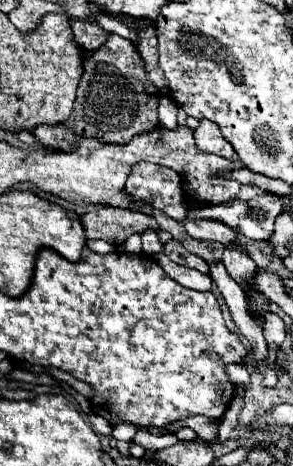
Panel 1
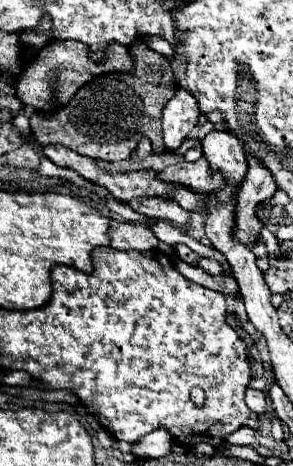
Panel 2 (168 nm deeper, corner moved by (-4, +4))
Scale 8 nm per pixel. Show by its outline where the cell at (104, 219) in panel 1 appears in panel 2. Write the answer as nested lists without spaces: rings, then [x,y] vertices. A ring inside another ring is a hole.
[[[112,220],[110,228],[112,248],[116,250],[152,250],[158,246],[156,236],[150,232],[146,224],[132,224],[132,222],[116,222]]]

